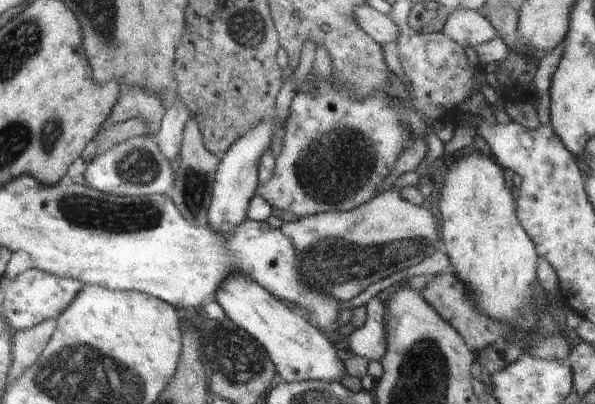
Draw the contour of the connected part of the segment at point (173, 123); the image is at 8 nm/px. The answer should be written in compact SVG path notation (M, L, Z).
M178 100L173 107L165 109L163 119L156 128L157 133L152 134L171 167L176 167L178 164L184 125L188 119L190 119L189 110L184 103Z

